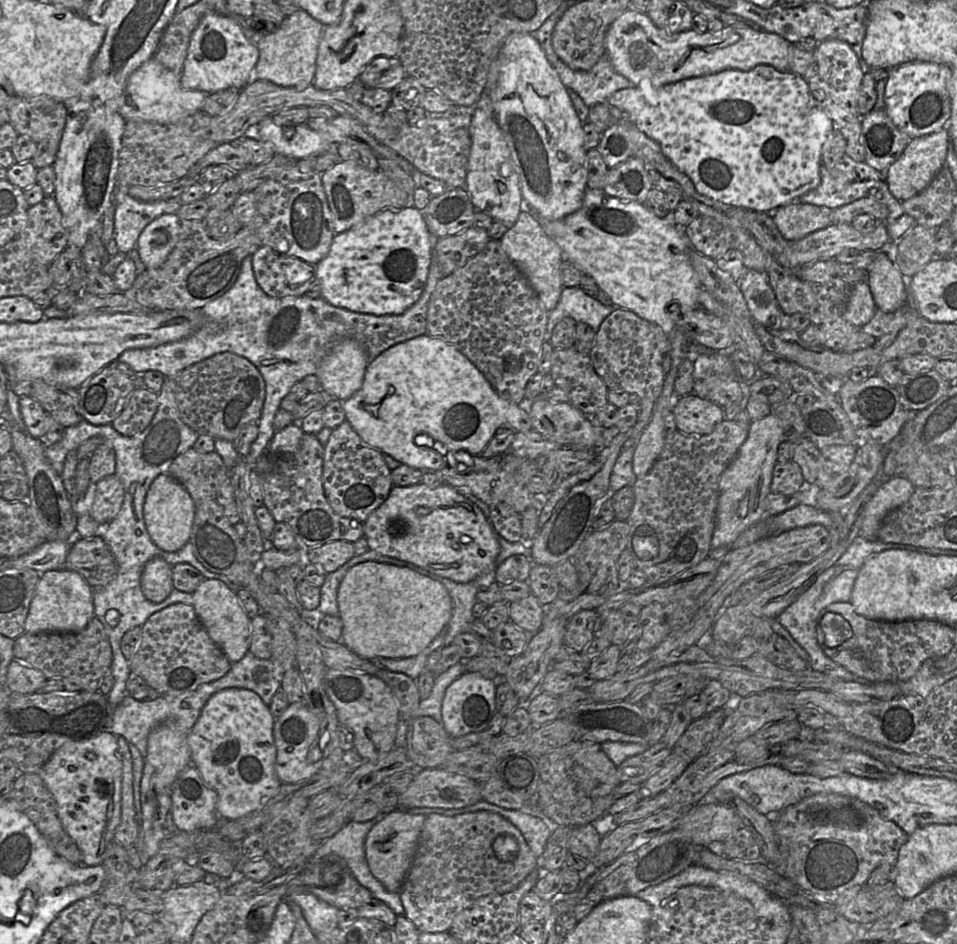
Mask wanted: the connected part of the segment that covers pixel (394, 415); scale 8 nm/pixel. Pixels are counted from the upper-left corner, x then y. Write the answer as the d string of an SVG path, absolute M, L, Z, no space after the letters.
M427 334L398 343L369 361L361 388L343 401L343 409L346 421L368 445L423 472L442 469L449 451L481 454L501 426L516 432L534 429L525 401L514 404L503 399L454 345Z

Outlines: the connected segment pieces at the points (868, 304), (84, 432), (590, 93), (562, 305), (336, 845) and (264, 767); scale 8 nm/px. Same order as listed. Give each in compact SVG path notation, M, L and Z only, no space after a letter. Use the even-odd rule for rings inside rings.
M866 281L852 285L842 317L857 328L866 325L874 316L877 306Z
M165 377L161 391L158 393L157 412L150 425L143 432L133 437L128 437L118 433L112 424L92 425L82 420L77 425L65 428L64 435L59 442L46 445L46 457L56 472L61 475L68 453L76 450L82 443L96 436L102 437L104 442L112 444L116 456L115 475L120 479L124 487L124 502L118 515L100 531L100 536L108 544L116 559L118 571L110 583L103 587L93 588L94 615L103 624L113 653L110 667L113 674L113 687L106 699L110 708L114 708L128 695L126 683L130 674L130 664L121 651L121 640L124 634L135 627L143 626L151 615L174 603L193 604L193 593L183 592L175 588L161 603L153 603L148 600L142 592L141 577L144 566L149 560L161 557L172 566L178 563L187 563L196 568L206 579L218 579L233 592L242 590L242 588L232 583L226 576L208 571L195 557L193 545L190 541L175 552L161 550L153 543L145 526L143 506L152 482L160 474L168 473L173 460L179 454L192 448L199 437L199 434L187 426L180 418L174 396L173 380ZM111 609L117 610L119 614L119 622L114 627L106 621L106 614Z
M564 1L558 10L553 13L538 30L531 34L540 43L548 62L556 71L562 85L566 89L571 89L576 92L583 102L590 108L595 104L606 102L616 91L632 87L633 85L626 77L620 75L614 70L606 53L590 70L587 71L572 70L558 58L552 47L552 34L556 23L567 9L567 2Z
M580 286L563 287L558 304L549 312L544 341L550 343L555 325L565 317L586 323L597 332L614 308L614 305L604 305L595 297L589 296Z
M379 814L367 822L351 820L339 832L321 844L316 852L307 860L307 865L317 862L329 854L336 854L343 858L355 879L367 888L373 898L386 903L396 915L404 915L399 893L388 891L371 873L365 856L365 838L371 828L379 822L385 814Z
M226 688L213 694L188 734L191 762L217 793L217 813L224 820L241 818L262 808L280 789L276 771L273 718L269 706L254 691Z

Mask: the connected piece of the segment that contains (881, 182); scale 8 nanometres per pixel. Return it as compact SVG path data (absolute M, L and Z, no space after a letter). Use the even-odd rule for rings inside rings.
M844 154L842 158L831 168L826 168L824 164L820 164L820 183L819 185L801 195L796 202L816 204L817 206L826 206L830 209L834 209L843 205L847 205L859 198L868 195L868 191L872 187L878 187L882 190L882 199L889 210L889 215L886 220L888 224L893 223L897 218L904 214L902 207L902 201L896 199L888 188L886 181L886 171L878 171L869 166L865 161L854 161L850 156Z

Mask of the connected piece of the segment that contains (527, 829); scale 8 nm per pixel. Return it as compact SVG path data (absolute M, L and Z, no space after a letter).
M481 800L474 805L466 806L459 809L422 807L408 809L407 813L413 815L420 814L425 816L428 816L429 814L456 816L464 813L471 813L482 810L497 813L510 821L521 832L534 855L536 857L540 857L542 855L547 841L552 834L551 828L546 825L540 818L526 814L519 810L504 809Z

